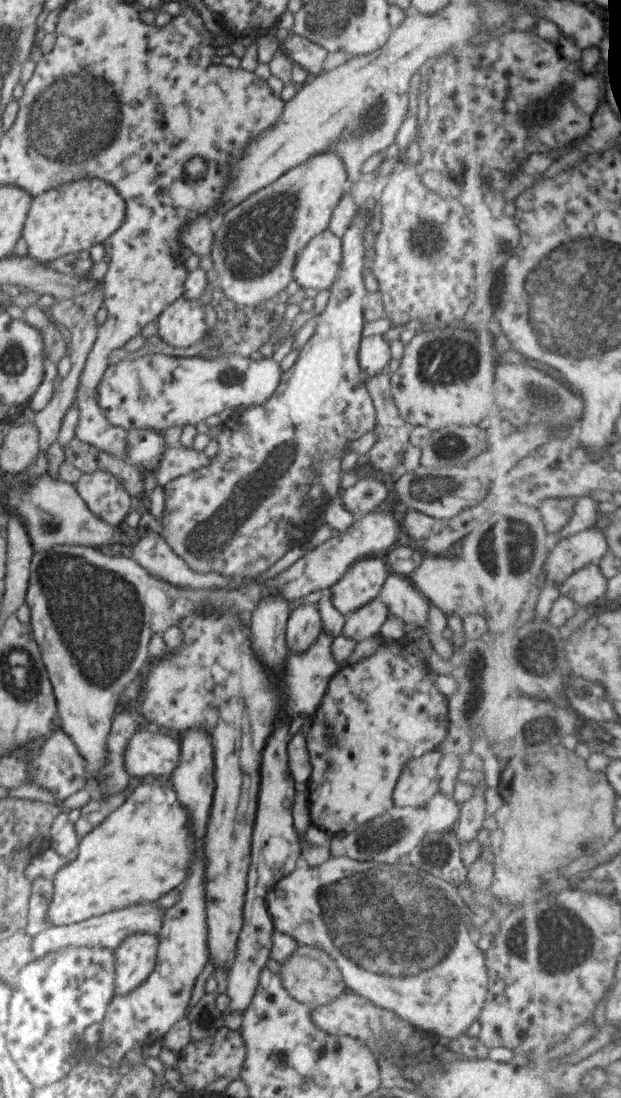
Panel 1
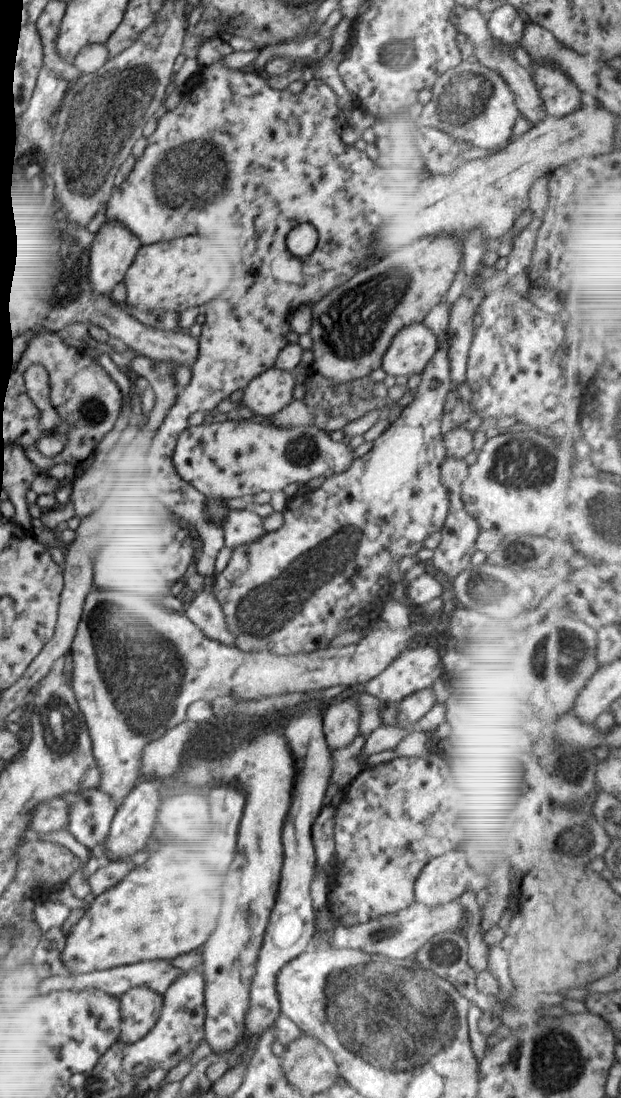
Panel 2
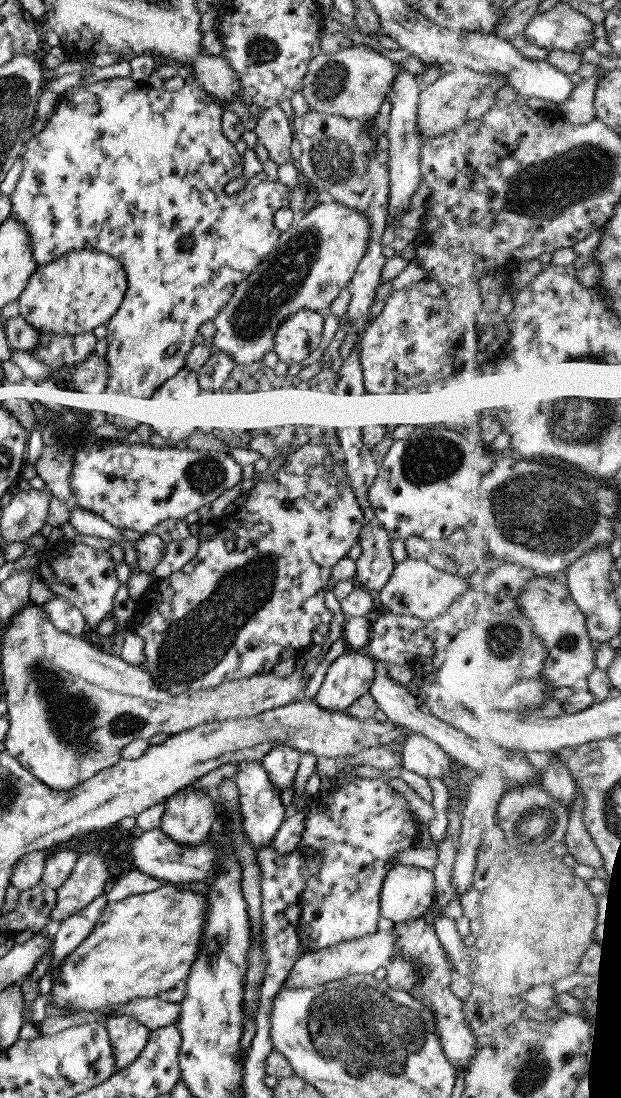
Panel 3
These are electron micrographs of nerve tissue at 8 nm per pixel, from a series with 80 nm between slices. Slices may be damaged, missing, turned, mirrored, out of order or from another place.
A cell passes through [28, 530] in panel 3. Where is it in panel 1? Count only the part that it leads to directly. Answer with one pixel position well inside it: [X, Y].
[21, 448]

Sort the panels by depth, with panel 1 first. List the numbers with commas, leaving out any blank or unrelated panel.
1, 2, 3

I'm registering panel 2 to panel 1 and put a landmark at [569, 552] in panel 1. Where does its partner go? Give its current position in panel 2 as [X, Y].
[619, 675]

